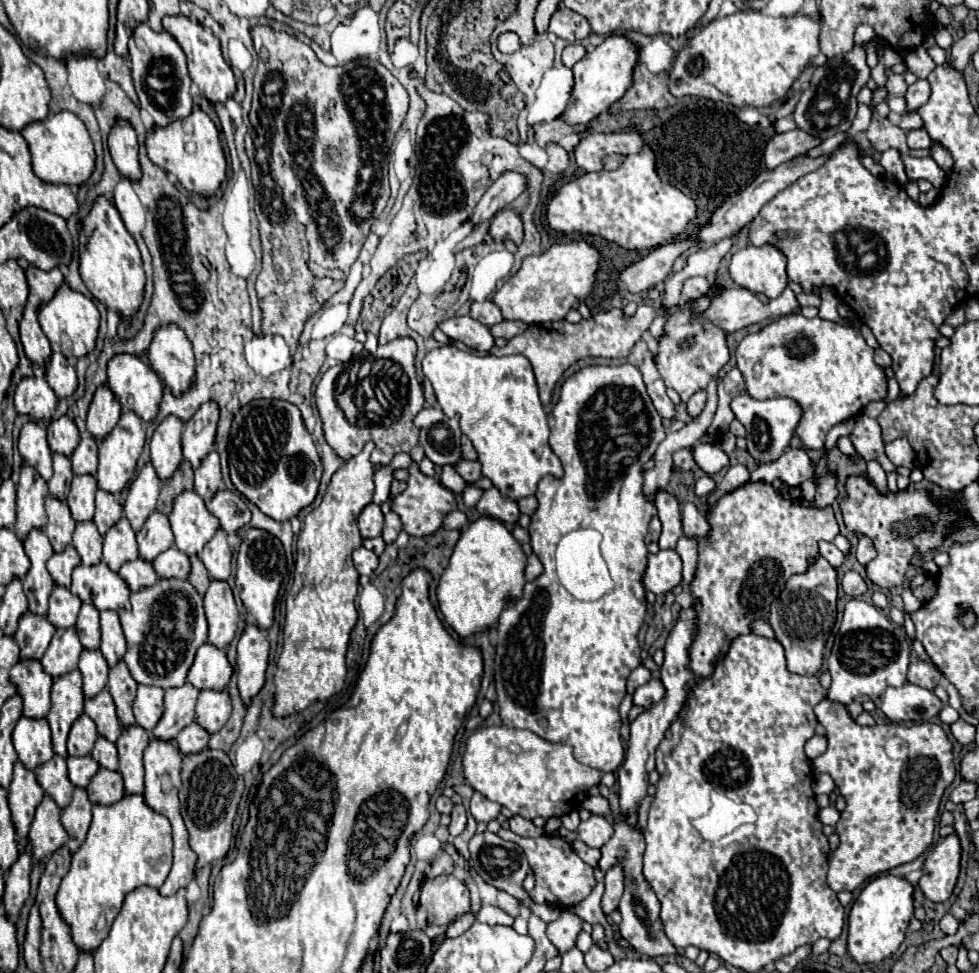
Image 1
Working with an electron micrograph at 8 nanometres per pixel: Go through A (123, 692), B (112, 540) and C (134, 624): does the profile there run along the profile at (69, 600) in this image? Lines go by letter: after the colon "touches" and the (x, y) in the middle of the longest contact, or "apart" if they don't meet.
A: apart
B: apart
C: apart

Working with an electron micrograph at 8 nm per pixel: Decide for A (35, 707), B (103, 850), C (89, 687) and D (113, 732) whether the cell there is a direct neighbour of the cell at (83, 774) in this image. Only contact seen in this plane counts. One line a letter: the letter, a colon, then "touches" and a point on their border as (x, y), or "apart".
A: apart
B: apart
C: apart
D: apart

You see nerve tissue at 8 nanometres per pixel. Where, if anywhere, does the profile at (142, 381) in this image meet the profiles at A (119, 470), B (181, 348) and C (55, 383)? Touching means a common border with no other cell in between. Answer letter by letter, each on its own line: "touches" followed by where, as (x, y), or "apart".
A: touches (136, 414)
B: touches (157, 374)
C: apart

